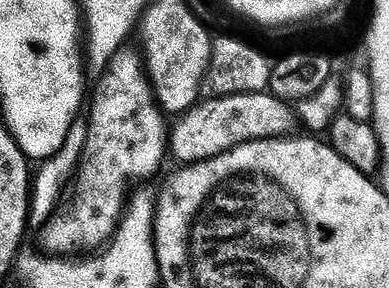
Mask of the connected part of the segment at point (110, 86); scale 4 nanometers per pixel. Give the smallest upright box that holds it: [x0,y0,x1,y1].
[40,48,168,259]

